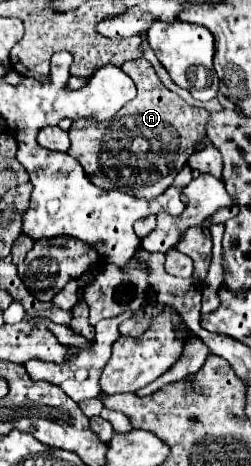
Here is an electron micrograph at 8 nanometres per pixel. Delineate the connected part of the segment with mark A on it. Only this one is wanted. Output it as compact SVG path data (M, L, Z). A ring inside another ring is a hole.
M145 58L125 62L121 68L129 70L131 80L137 84L137 98L121 108L113 120L73 122L69 130L69 156L83 166L95 186L117 188L151 200L171 186L177 172L193 154L195 142L205 138L209 112L189 104L183 108L183 98L159 82L153 66Z

